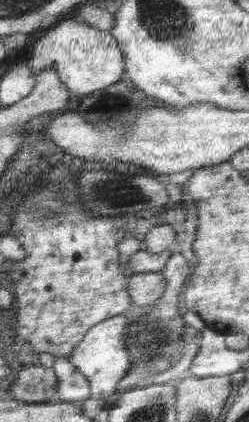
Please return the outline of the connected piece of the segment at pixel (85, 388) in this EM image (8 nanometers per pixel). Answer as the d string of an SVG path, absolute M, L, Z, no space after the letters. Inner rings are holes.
M56 356L52 368L58 379L57 393L54 396L56 401L76 403L90 399L88 379L68 359Z

